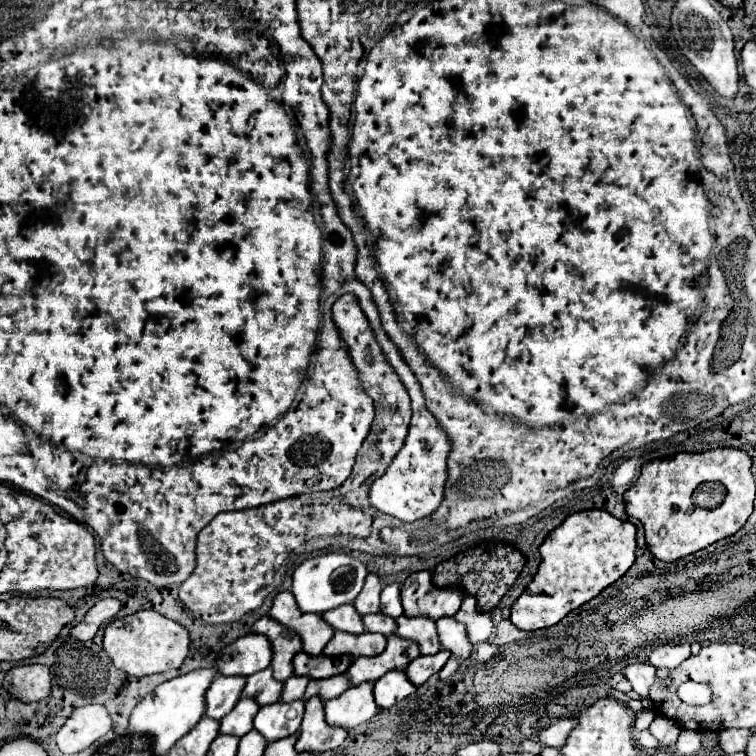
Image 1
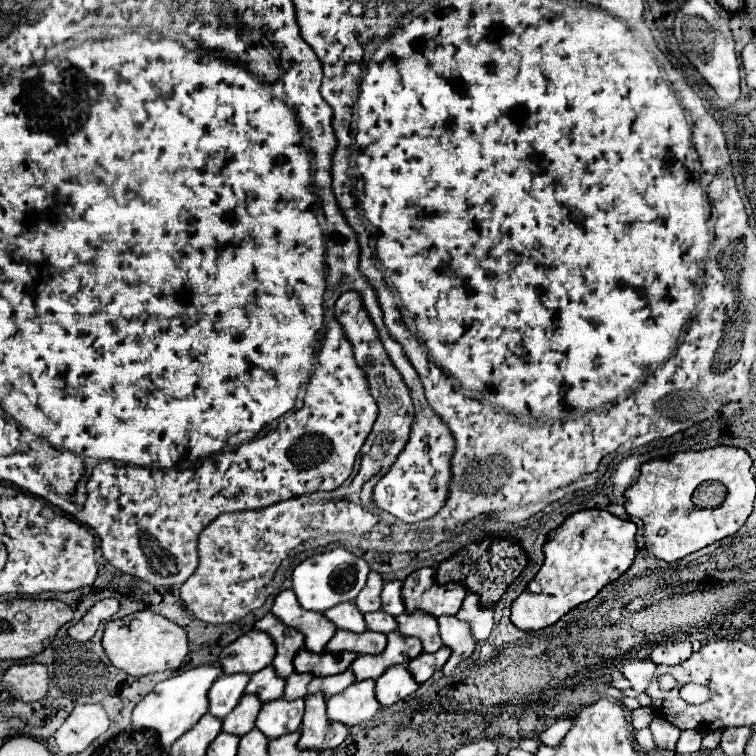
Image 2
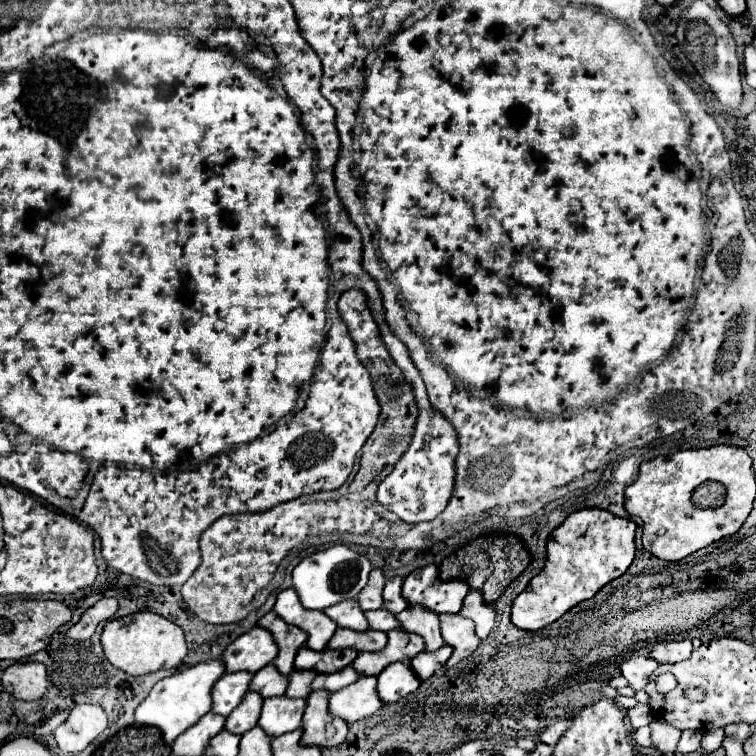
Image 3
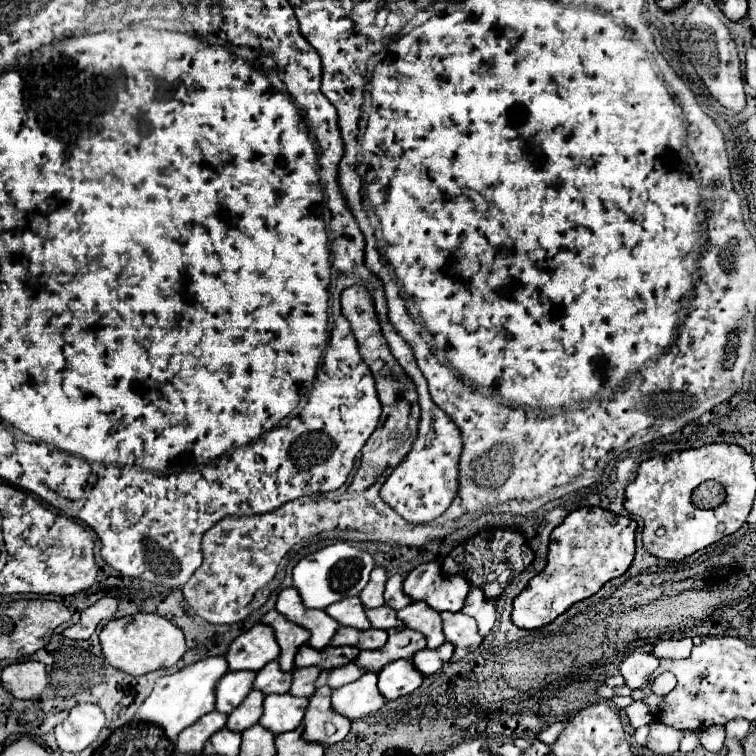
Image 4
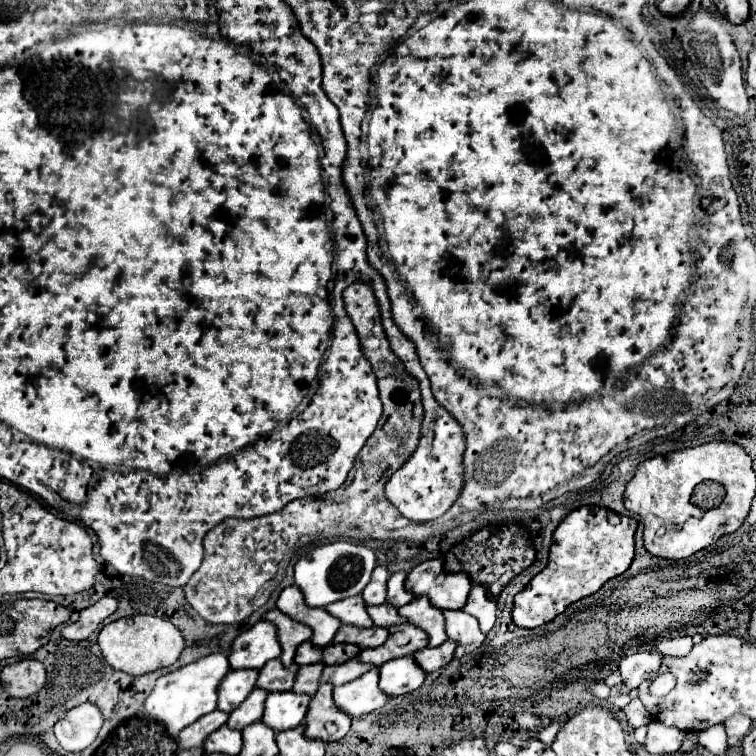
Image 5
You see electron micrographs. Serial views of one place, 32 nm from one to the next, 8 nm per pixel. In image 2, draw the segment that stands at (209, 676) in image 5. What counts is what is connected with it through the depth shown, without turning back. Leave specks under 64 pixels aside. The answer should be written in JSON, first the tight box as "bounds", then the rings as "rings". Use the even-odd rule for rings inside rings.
{"bounds":[132,666,222,750],"rings":[[[200,666],[158,682],[154,690],[134,708],[132,730],[154,730],[158,734],[158,748],[170,750],[170,746],[208,712],[208,690],[218,674],[222,674],[220,666]]]}

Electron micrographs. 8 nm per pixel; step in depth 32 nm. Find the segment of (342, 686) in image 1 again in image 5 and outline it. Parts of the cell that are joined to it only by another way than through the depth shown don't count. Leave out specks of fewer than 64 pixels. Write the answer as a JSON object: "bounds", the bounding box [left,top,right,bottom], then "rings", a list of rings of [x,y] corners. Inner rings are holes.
{"bounds":[320,660,368,686],"rings":[[[348,660],[348,664],[338,664],[336,668],[324,668],[320,684],[332,684],[332,686],[342,686],[346,682],[352,682],[360,678],[364,672],[368,672],[368,664],[360,664],[358,660]]]}

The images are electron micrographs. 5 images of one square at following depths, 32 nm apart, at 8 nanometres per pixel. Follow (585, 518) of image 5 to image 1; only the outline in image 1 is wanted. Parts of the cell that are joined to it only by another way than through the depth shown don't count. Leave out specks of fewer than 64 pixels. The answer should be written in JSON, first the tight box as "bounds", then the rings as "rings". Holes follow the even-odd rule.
{"bounds":[510,510,636,630],"rings":[[[604,510],[570,514],[552,530],[540,550],[540,566],[528,588],[514,602],[510,622],[520,630],[542,630],[558,624],[568,612],[596,598],[634,564],[636,526],[622,522]]]}

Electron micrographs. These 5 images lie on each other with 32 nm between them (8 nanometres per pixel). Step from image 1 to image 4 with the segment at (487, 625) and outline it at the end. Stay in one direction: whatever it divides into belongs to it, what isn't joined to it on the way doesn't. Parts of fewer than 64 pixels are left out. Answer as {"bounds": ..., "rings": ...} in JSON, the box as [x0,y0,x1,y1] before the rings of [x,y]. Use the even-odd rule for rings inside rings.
{"bounds":[460,588,496,638],"rings":[[[470,588],[466,602],[464,602],[464,608],[460,612],[478,622],[480,636],[484,636],[484,638],[488,636],[488,632],[492,630],[494,620],[496,620],[496,608],[490,600],[484,598],[484,592],[480,588]]]}

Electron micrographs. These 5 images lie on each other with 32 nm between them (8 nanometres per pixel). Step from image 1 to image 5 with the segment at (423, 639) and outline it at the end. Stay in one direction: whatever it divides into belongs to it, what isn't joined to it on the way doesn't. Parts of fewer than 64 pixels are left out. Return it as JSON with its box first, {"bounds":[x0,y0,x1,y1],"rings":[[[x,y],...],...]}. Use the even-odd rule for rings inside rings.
{"bounds":[398,600,446,648],"rings":[[[412,600],[404,608],[398,608],[398,614],[406,618],[408,624],[424,630],[428,634],[428,646],[436,648],[446,642],[444,636],[444,616],[438,608],[432,608],[428,600]]]}

